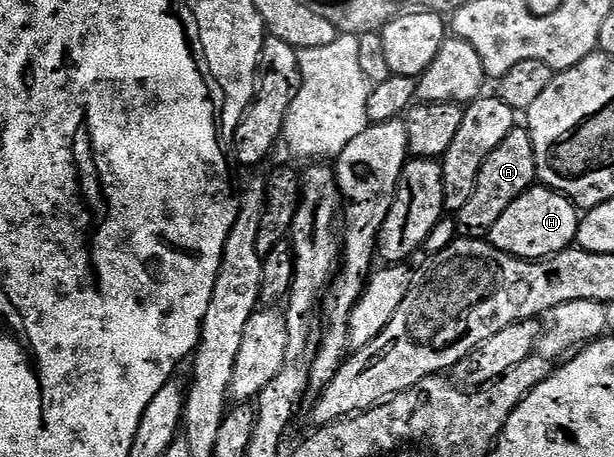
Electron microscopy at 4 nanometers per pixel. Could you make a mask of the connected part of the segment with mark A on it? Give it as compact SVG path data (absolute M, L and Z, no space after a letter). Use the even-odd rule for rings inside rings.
M518 124L511 132L507 132L506 138L499 143L499 148L495 148L495 152L491 152L491 156L483 160L475 180L475 192L471 192L467 204L463 204L463 208L456 211L458 235L463 238L488 239L491 228L495 228L499 216L503 216L503 212L511 208L513 201L523 196L523 192L532 190L537 181L535 144L531 144L528 129Z

